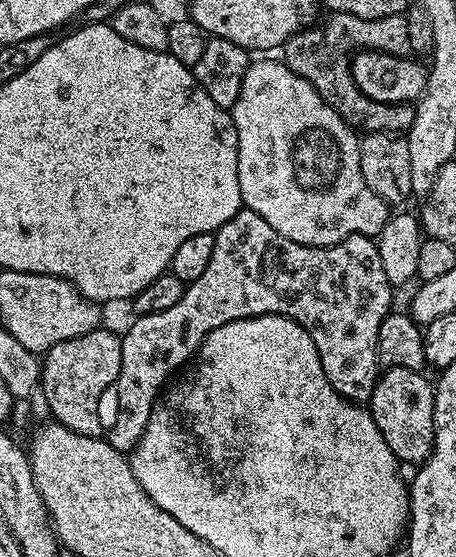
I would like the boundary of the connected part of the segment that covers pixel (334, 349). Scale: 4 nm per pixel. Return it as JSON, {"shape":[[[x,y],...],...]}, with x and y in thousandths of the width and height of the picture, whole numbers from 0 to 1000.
{"shape":[[[531,375],[474,415],[467,431],[471,447],[454,485],[408,513],[390,544],[375,548],[375,555],[357,555],[357,562],[300,566],[294,580],[265,601],[270,648],[252,689],[257,747],[241,767],[237,761],[235,786],[243,801],[270,813],[289,811],[305,785],[314,785],[314,770],[322,770],[322,756],[346,709],[382,668],[404,661],[432,636],[441,614],[465,594],[480,591],[480,583],[561,566],[625,566],[673,591],[682,612],[691,612],[700,627],[708,670],[717,670],[726,691],[752,715],[800,727],[818,711],[831,671],[831,583],[857,564],[866,519],[849,504],[849,490],[840,490],[831,447],[811,424],[772,422],[724,443],[675,443],[629,433],[629,425],[621,425],[621,418],[603,418],[603,411],[594,411],[568,382]]]}

